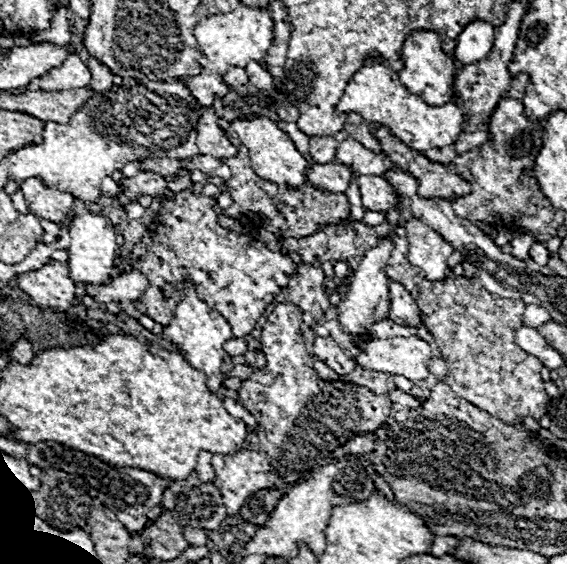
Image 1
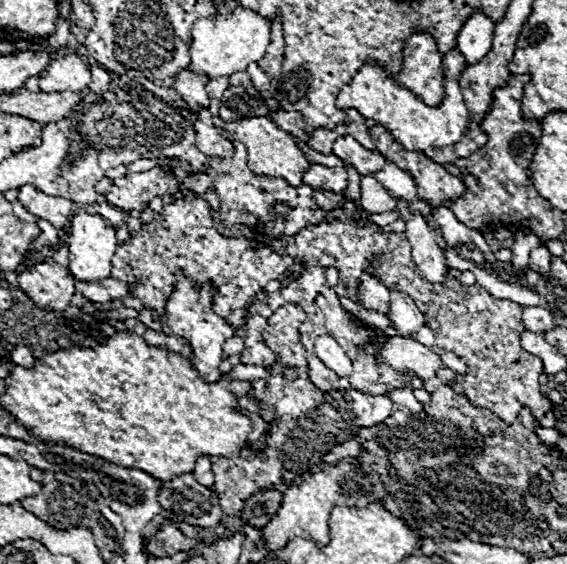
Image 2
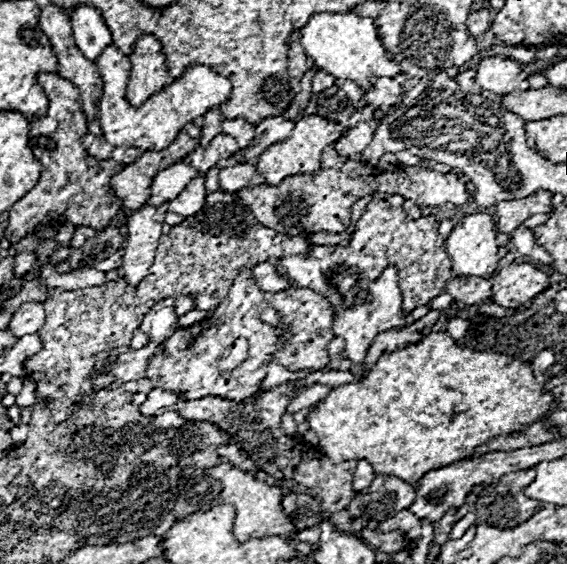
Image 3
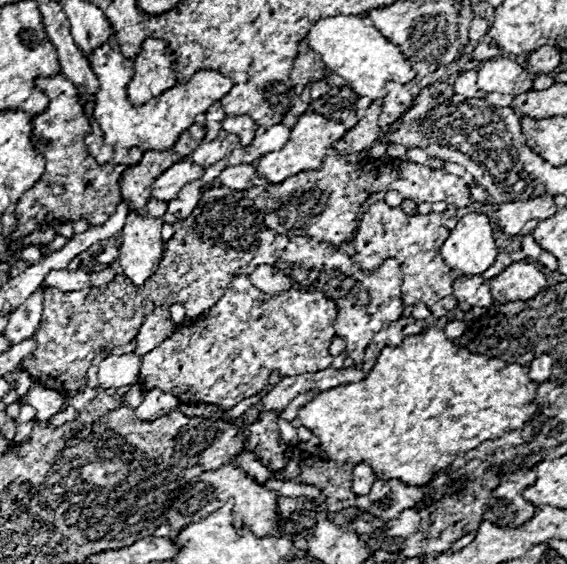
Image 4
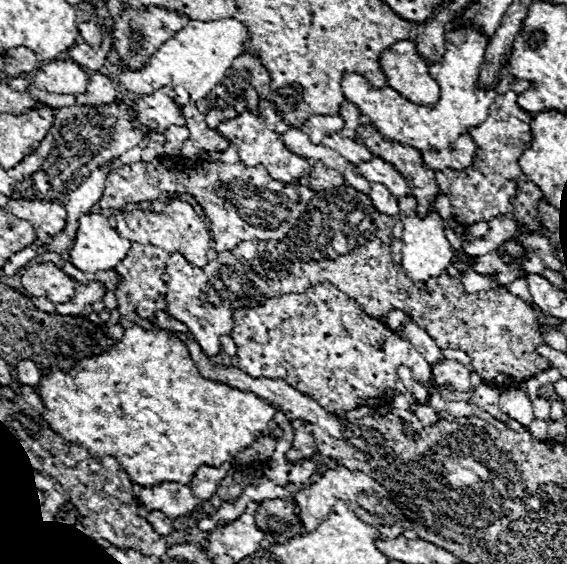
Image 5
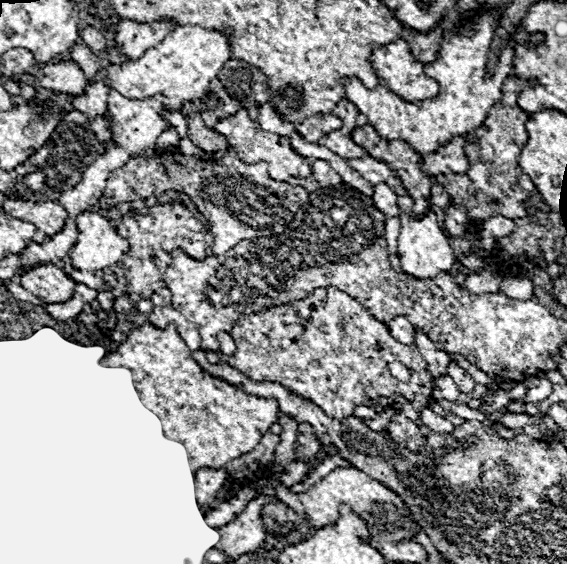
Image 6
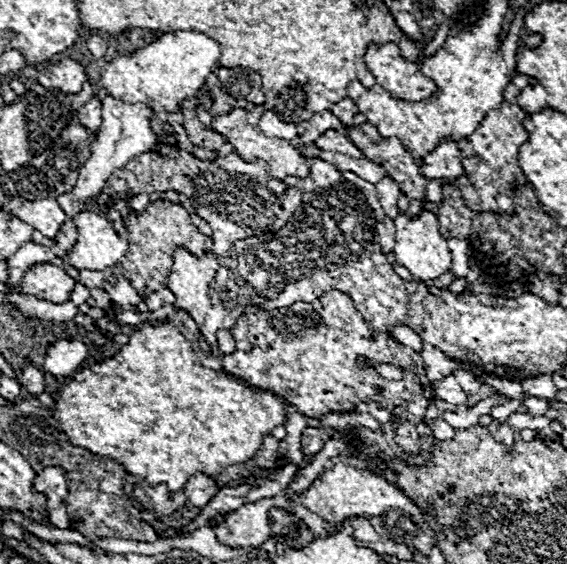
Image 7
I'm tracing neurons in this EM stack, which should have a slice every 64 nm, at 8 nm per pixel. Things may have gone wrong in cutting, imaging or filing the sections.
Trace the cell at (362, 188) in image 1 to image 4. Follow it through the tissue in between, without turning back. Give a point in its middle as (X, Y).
(185, 204)

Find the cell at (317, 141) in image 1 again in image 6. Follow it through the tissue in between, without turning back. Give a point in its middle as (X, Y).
(315, 127)

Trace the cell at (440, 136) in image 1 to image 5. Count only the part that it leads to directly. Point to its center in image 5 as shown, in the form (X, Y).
(435, 127)

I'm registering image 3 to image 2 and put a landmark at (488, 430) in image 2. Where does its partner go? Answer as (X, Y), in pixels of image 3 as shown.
(78, 430)

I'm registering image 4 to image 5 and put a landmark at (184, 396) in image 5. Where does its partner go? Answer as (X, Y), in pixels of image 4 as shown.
(382, 396)

